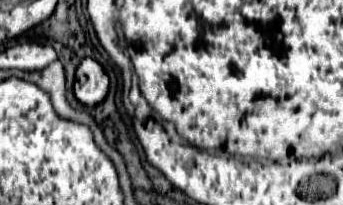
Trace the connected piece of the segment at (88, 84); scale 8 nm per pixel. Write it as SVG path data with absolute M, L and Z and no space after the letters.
M85 58L77 68L73 90L75 90L75 98L81 104L97 106L99 102L105 100L109 92L109 76L105 74L103 66L97 60Z

